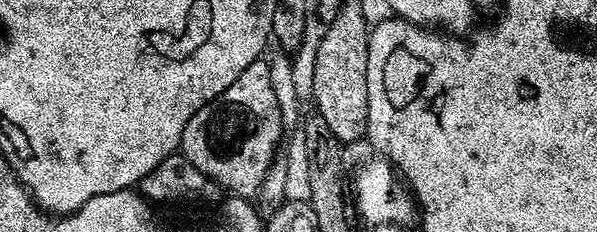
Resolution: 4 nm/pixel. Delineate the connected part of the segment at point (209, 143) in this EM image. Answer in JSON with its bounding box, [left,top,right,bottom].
[181,58,284,198]

